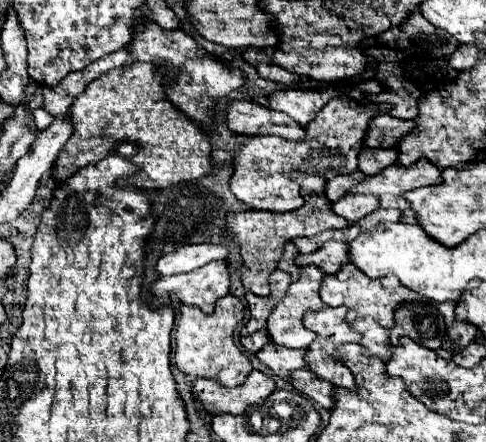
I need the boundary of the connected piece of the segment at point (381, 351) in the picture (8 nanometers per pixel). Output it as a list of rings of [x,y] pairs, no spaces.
[[[356,319],[354,329],[362,335],[362,343],[366,347],[366,355],[378,355],[386,361],[386,357],[392,357],[392,345],[390,345],[390,331],[382,325],[378,325],[372,319]]]

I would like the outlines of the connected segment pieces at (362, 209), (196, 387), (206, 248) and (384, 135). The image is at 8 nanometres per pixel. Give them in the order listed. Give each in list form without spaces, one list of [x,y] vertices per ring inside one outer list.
[[[346,193],[332,207],[338,215],[342,215],[344,219],[356,223],[362,217],[366,217],[368,213],[376,211],[380,207],[380,199],[376,195],[350,195],[350,193]]]
[[[252,371],[246,383],[236,387],[224,387],[216,379],[192,381],[192,393],[198,395],[210,415],[244,415],[250,405],[264,401],[272,391],[276,391],[276,383],[262,371]]]
[[[200,243],[200,245],[186,245],[180,247],[168,255],[164,255],[156,263],[156,271],[164,275],[178,275],[192,271],[196,267],[202,267],[216,259],[226,259],[228,247],[226,245],[214,245],[214,243]]]
[[[378,115],[370,127],[370,139],[366,139],[368,147],[382,147],[382,149],[390,149],[390,147],[398,147],[398,143],[404,139],[404,135],[408,135],[408,131],[412,131],[414,121],[408,119],[398,119],[392,115]]]

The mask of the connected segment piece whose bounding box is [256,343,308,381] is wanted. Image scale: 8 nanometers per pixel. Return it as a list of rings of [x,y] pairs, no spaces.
[[[268,343],[260,353],[256,353],[256,357],[272,373],[280,375],[286,381],[290,381],[292,371],[308,369],[304,355],[306,355],[306,349],[290,349],[290,347],[282,347],[282,345],[276,345],[276,343]]]

